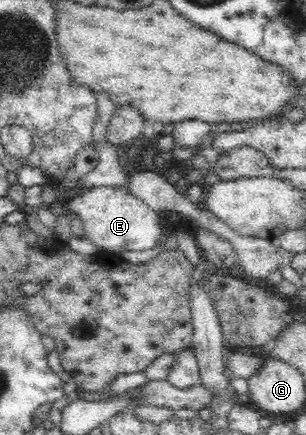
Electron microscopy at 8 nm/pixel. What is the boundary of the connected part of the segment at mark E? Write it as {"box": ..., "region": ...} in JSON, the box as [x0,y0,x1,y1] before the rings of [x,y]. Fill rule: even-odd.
{"box":[63,186,166,253],"region":[[[98,186],[93,188],[81,188],[73,193],[63,204],[64,211],[68,214],[76,214],[83,222],[86,238],[95,246],[103,248],[107,253],[117,253],[125,250],[152,250],[158,251],[162,246],[166,229],[157,211],[150,208],[145,201],[129,194],[121,187]]]}

